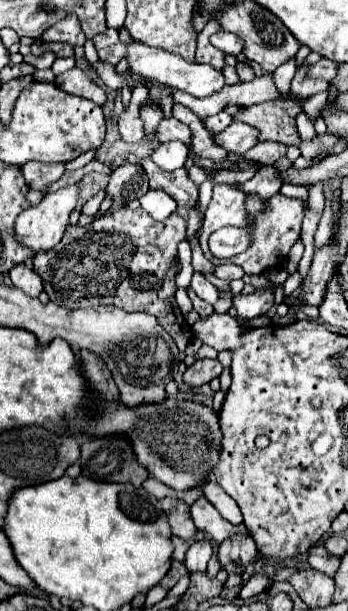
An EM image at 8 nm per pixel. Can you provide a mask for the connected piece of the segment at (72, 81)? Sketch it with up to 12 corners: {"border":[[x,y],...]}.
{"border":[[79,67],[55,77],[65,93],[81,95],[99,106],[105,91]]}

